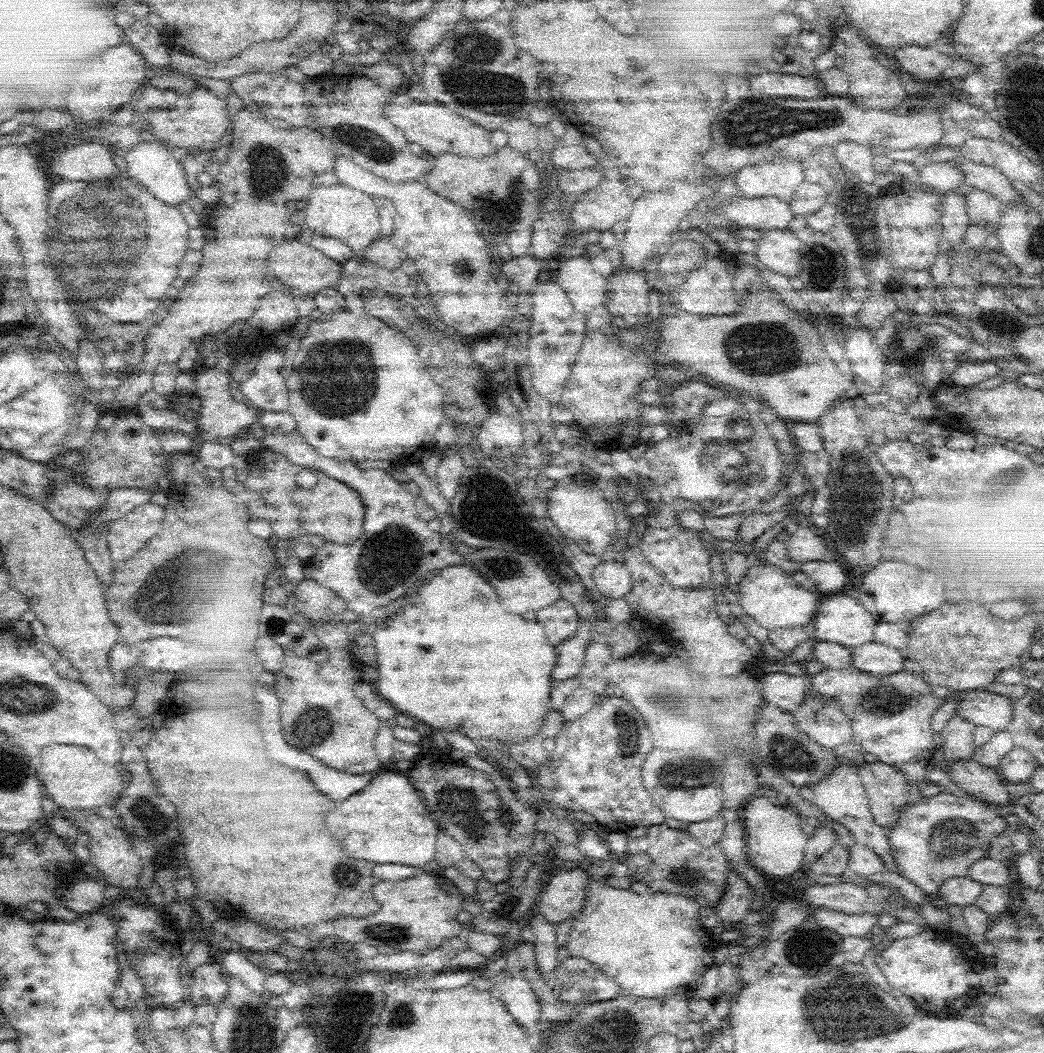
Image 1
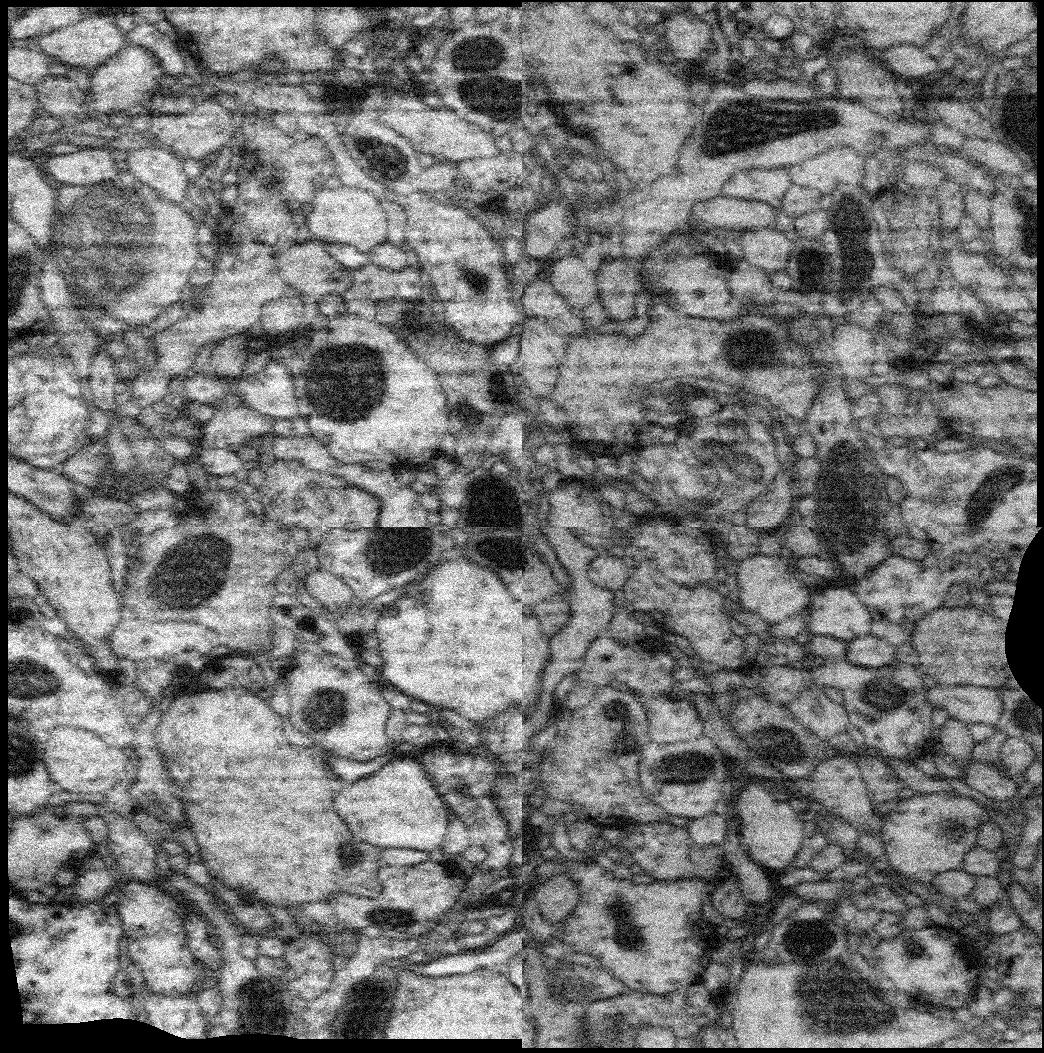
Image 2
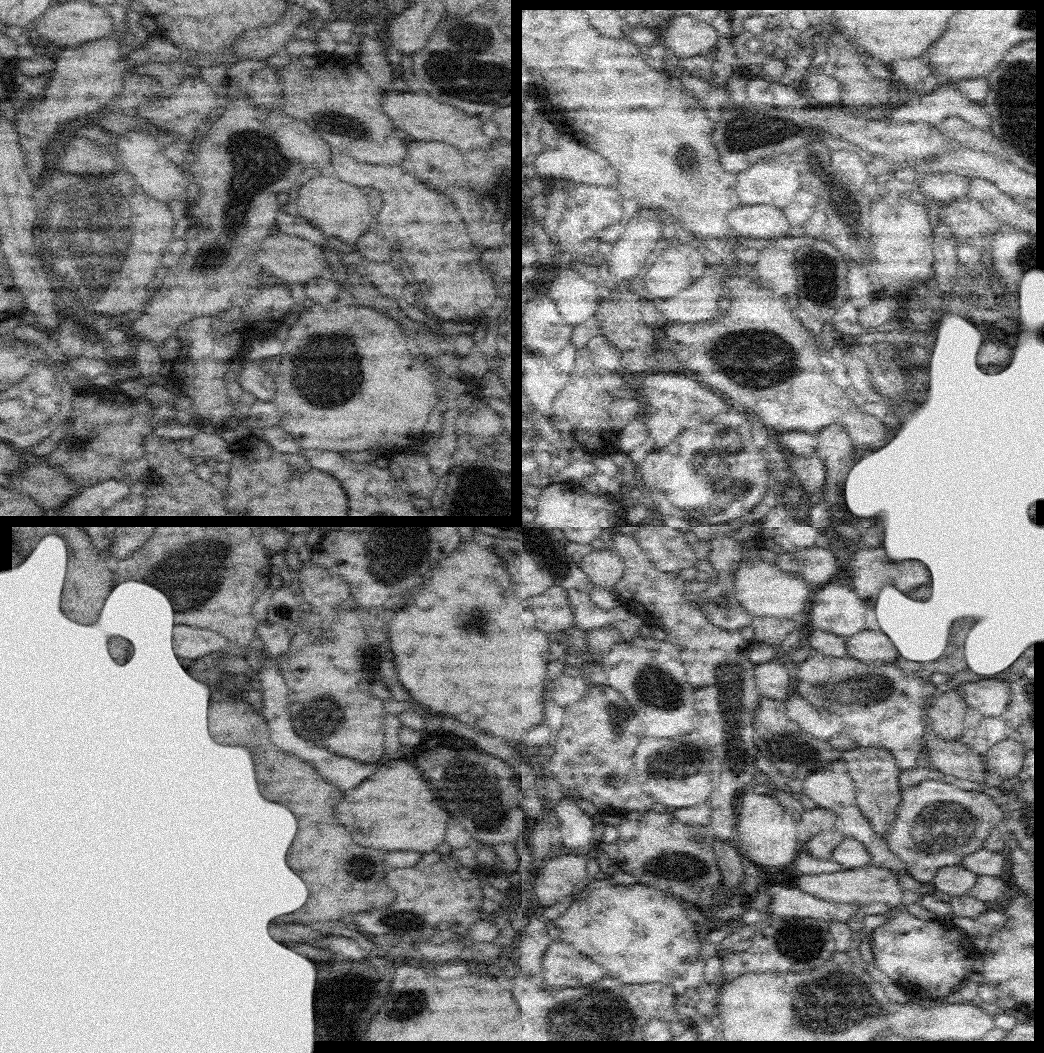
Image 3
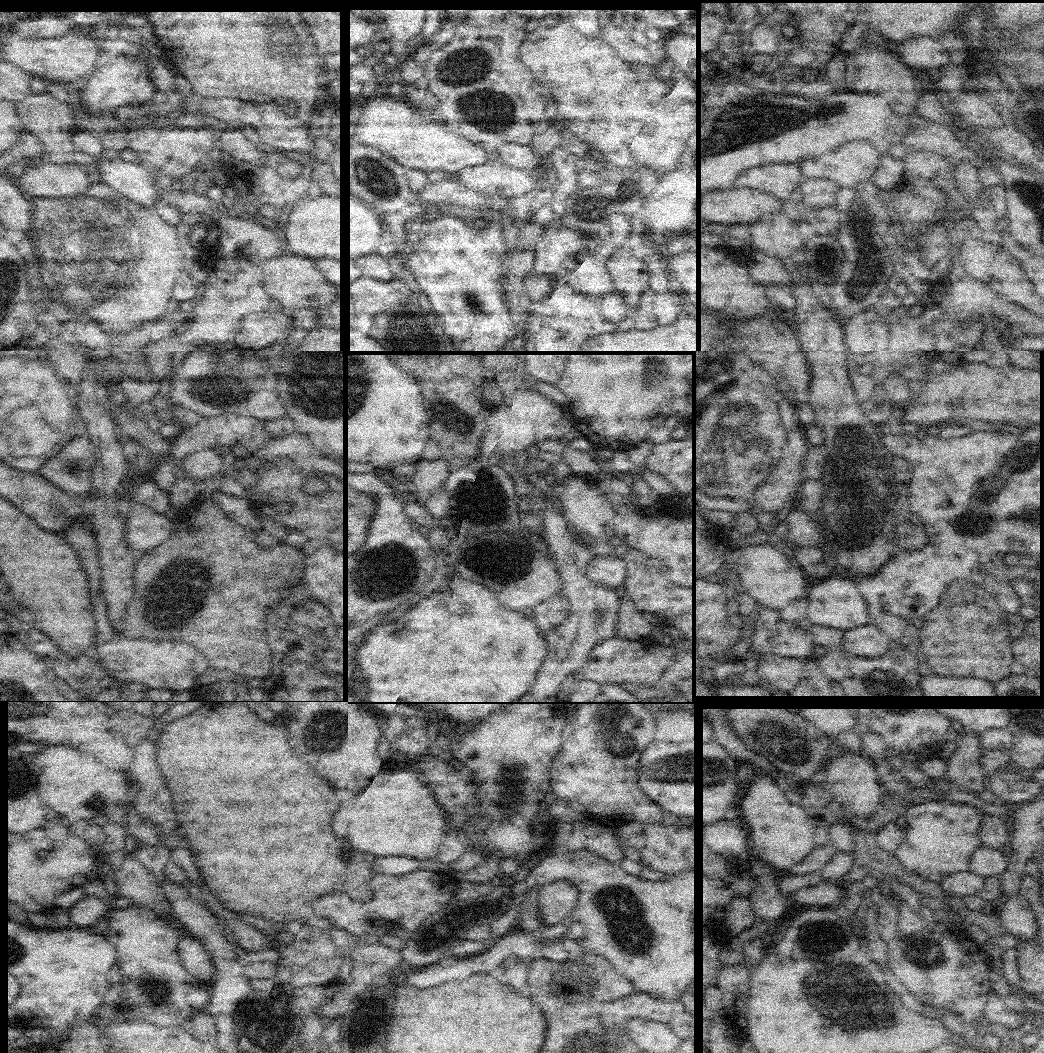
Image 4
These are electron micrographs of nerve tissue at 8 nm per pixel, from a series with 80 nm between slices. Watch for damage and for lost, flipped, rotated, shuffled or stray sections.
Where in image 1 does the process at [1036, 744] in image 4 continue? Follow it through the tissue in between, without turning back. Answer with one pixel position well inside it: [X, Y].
[1018, 765]

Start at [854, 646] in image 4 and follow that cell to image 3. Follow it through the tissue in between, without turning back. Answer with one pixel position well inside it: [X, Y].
[869, 647]

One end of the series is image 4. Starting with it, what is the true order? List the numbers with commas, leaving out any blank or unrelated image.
4, 2, 1, 3

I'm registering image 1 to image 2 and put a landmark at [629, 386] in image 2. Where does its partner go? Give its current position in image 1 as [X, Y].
[637, 385]

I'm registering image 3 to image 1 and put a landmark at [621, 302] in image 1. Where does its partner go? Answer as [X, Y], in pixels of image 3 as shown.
[613, 311]

